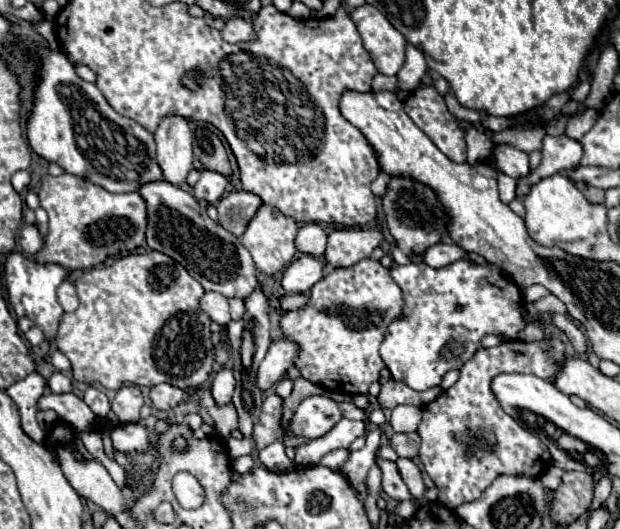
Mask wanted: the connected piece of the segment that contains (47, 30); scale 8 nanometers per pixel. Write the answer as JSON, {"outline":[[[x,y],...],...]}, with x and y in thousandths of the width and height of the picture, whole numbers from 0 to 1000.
{"outline":[[[68,40],[68,43],[58,43],[55,47],[55,55],[81,81],[81,89],[87,89],[87,93],[97,93],[97,85],[94,85],[94,74],[90,74],[90,66],[87,66],[87,47],[81,43],[81,40]]]}

